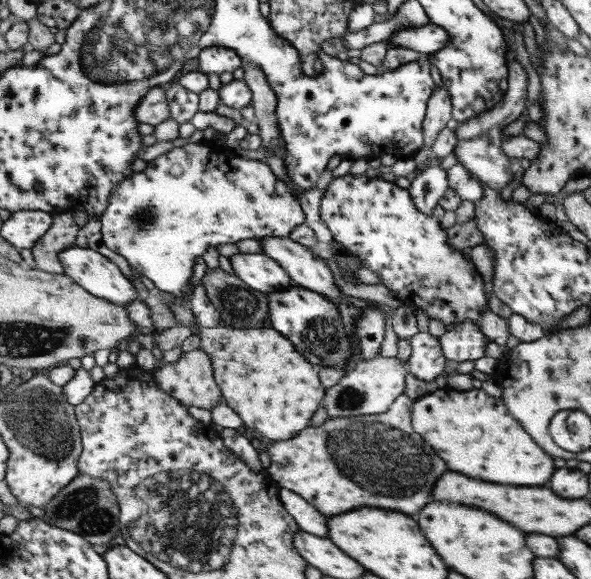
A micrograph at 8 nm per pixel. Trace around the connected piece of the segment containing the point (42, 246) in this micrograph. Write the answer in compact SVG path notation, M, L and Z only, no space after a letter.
M71 213L53 214L52 227L41 237L40 241L36 243L32 250L36 267L50 273L64 274L65 269L63 262L60 261L59 258L60 253L66 251L66 249L76 247L76 237L78 237L78 233L80 233L80 231L78 231L78 225L76 225L76 221L74 221L74 217Z

